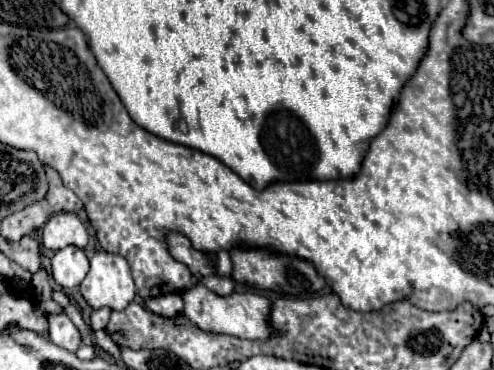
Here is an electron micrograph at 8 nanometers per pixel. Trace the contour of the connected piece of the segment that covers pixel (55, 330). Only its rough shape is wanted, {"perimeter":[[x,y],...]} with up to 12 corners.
{"perimeter":[[50,314],[50,340],[76,352],[82,334],[66,314]]}

